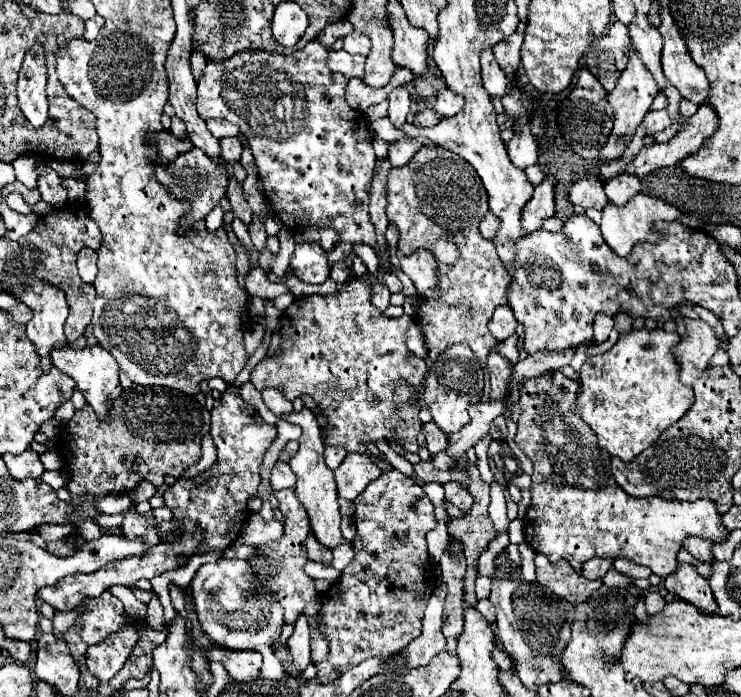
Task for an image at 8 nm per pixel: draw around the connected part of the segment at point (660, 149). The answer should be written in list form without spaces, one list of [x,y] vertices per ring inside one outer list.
[[[700,105],[698,111],[688,119],[684,131],[676,133],[668,143],[654,143],[652,147],[642,147],[636,159],[628,165],[628,173],[644,177],[658,167],[668,167],[680,163],[680,159],[696,153],[702,143],[716,131],[716,111],[712,105]]]

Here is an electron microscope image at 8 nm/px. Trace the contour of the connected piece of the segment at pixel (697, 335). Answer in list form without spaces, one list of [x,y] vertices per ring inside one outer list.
[[[686,319],[686,329],[688,335],[682,337],[674,353],[680,361],[680,381],[692,387],[696,377],[710,367],[710,359],[720,349],[720,339],[714,335],[714,329],[700,319]]]

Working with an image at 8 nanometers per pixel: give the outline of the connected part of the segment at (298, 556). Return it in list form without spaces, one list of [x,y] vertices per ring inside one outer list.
[[[282,489],[274,493],[278,503],[280,503],[280,511],[286,515],[284,521],[284,537],[272,545],[264,545],[258,547],[258,557],[250,559],[254,565],[256,577],[260,577],[260,581],[264,583],[264,589],[274,589],[278,593],[278,601],[284,607],[284,621],[286,623],[294,623],[298,619],[298,615],[308,615],[310,619],[310,631],[312,631],[312,661],[318,663],[322,659],[326,659],[328,655],[328,643],[322,639],[322,635],[318,633],[318,623],[316,623],[316,613],[320,611],[320,595],[314,589],[314,581],[304,573],[304,565],[308,561],[306,557],[306,549],[304,549],[304,541],[306,535],[310,531],[310,521],[306,515],[306,509],[300,505],[294,489]]]

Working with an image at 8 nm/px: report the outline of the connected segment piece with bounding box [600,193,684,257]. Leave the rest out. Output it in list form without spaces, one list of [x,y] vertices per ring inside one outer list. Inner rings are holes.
[[[638,193],[636,197],[632,197],[624,207],[616,207],[616,205],[606,205],[602,209],[602,223],[600,223],[600,229],[602,229],[602,235],[604,235],[604,241],[608,243],[608,247],[620,255],[620,257],[626,257],[632,247],[636,243],[642,243],[642,241],[660,241],[662,235],[658,235],[654,231],[654,225],[660,223],[660,221],[666,221],[666,223],[672,223],[672,221],[680,221],[680,217],[684,217],[682,211],[678,211],[676,207],[664,203],[662,199],[656,199],[656,197],[650,197],[650,195],[644,195],[644,193]]]

